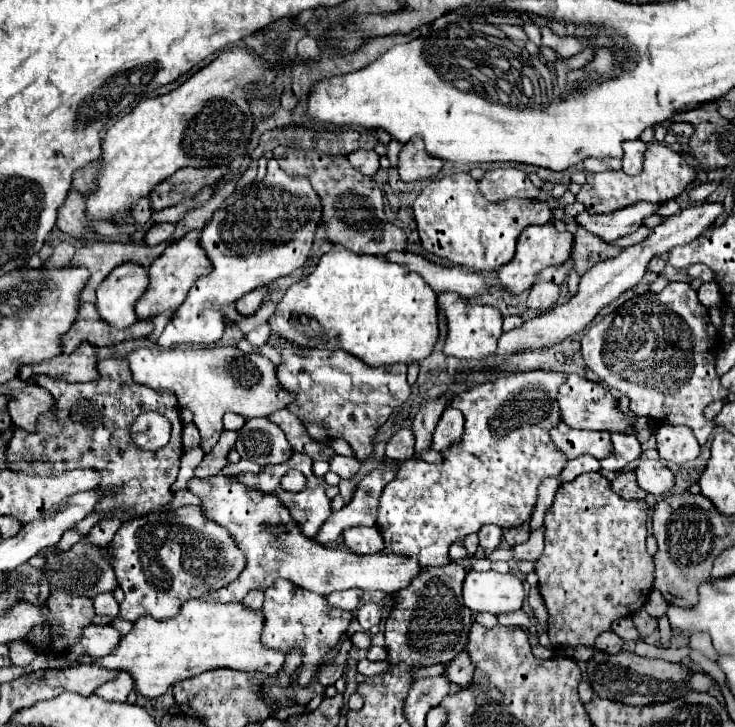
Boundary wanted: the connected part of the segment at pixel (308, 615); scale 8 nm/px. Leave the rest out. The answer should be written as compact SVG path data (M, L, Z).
M277 580L273 586L269 586L265 590L263 614L265 614L265 624L263 624L263 632L261 632L263 646L267 646L271 650L281 650L283 654L289 654L291 650L299 648L301 666L299 666L299 676L295 678L295 682L301 688L307 688L311 684L321 662L337 646L339 636L343 636L347 632L349 622L353 618L351 612L329 606L321 594L301 590L299 586L285 582L285 580Z

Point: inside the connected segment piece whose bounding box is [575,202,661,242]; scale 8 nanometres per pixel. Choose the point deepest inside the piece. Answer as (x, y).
(610, 227)

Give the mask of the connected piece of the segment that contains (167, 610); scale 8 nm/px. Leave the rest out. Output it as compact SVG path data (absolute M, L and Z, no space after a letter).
M197 506L149 512L123 522L109 544L109 554L119 586L125 592L119 616L129 622L141 616L153 616L157 620L171 618L183 602L197 598L205 590L227 586L245 568L245 556L229 532L207 520Z

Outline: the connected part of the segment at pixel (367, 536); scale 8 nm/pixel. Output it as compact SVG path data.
M349 528L343 532L345 546L355 554L375 554L383 550L383 538L379 530L373 528Z

